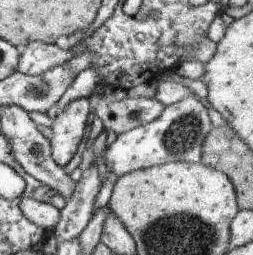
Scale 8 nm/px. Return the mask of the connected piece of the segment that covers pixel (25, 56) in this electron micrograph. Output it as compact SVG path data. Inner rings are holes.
M31 42L19 50L16 71L25 75L41 75L54 67L63 65L75 56L72 50L63 51L54 44Z

